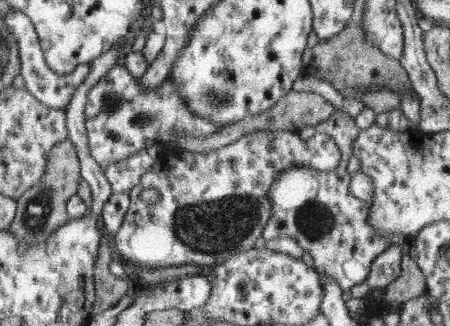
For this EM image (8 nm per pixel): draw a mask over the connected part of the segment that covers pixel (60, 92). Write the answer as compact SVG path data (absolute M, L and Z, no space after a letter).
M11 9L4 14L4 22L6 22L8 30L16 36L16 42L20 48L19 74L24 79L25 89L32 92L32 96L35 96L40 103L48 105L50 108L66 111L68 104L71 104L72 96L75 96L76 90L81 88L85 79L90 75L90 64L80 64L72 73L61 76L52 70L47 63L38 30L26 13Z

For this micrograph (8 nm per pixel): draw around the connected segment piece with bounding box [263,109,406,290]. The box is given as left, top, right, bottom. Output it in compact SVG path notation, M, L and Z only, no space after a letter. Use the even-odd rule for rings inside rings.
M336 109L328 120L316 124L311 128L304 127L298 132L304 139L318 133L330 135L339 146L339 150L342 153L342 162L334 170L326 172L306 167L288 168L288 170L280 172L280 175L275 179L275 183L272 184L270 191L273 216L269 220L266 230L263 231L263 237L266 241L276 240L280 236L290 236L290 238L297 240L314 259L314 270L318 272L321 284L324 285L326 284L326 280L330 280L330 282L336 282L342 290L349 290L352 286L356 286L356 284L367 282L372 261L378 258L378 255L384 254L384 251L388 250L388 247L392 246L392 244L400 246L400 249L402 249L402 245L406 242L404 233L394 233L394 235L382 235L382 233L378 233L371 226L371 222L369 222L370 201L360 200L354 197L350 191L351 175L348 173L346 166L353 156L352 144L354 144L354 138L358 136L359 130L354 116L341 109Z

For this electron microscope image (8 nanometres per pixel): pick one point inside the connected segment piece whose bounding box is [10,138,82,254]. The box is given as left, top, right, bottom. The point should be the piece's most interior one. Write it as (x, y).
(43, 209)

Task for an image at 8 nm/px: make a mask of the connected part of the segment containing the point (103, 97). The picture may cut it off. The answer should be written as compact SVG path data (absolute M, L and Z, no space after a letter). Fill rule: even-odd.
M120 63L88 91L85 127L90 154L104 170L110 164L127 159L161 142L176 142L177 136L212 136L224 128L200 116L194 116L168 78L154 90L143 90L139 79L132 77Z

